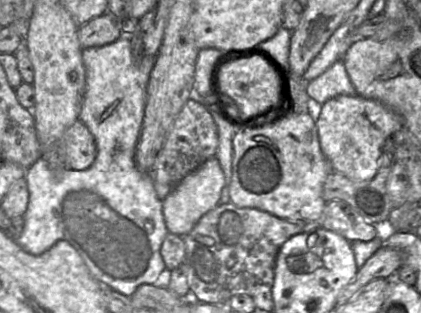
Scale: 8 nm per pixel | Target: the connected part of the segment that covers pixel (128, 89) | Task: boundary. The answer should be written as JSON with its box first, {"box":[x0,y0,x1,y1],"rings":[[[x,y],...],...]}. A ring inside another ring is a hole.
{"box":[16,37,169,297],"rings":[[[120,37],[114,43],[102,46],[91,47],[82,50],[82,60],[85,67],[86,86],[83,99],[81,102],[79,120],[81,120],[93,135],[96,147],[97,156],[94,163],[86,170],[67,169],[62,176],[56,177],[51,170],[50,165],[43,158],[39,158],[30,168],[26,170],[25,179],[27,182],[29,201],[24,217],[24,229],[21,236],[16,240],[16,243],[27,253],[31,255],[41,255],[49,250],[54,244],[59,241],[68,242],[82,257],[90,274],[99,281],[104,287],[109,287],[125,296],[130,297],[136,289],[143,284],[150,284],[155,286],[164,286],[163,278],[168,276],[166,265],[161,256],[161,246],[169,233],[162,210],[162,200],[156,194],[153,180],[150,173],[144,173],[138,170],[135,164],[134,156],[135,149],[138,142],[140,130],[144,118],[144,110],[147,99],[147,85],[149,82],[151,71],[154,67],[155,57],[148,55],[133,55],[131,42],[128,37]]]}

